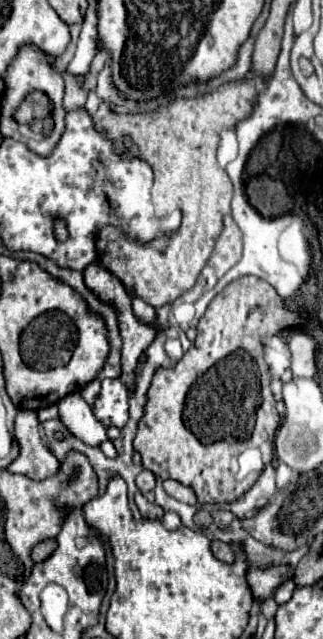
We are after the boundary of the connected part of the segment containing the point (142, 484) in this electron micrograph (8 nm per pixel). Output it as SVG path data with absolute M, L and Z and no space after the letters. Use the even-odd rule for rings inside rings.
M141 471L141 473L137 475L135 483L137 483L137 489L139 489L141 493L147 493L147 491L151 491L151 489L155 487L155 477L153 477L151 471Z

